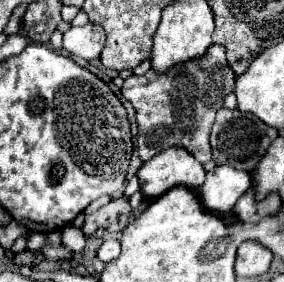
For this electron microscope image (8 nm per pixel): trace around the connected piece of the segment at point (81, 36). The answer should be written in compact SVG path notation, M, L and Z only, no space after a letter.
M88 22L84 26L72 26L68 32L64 32L64 50L84 60L92 60L100 56L104 40L104 30L98 24Z

